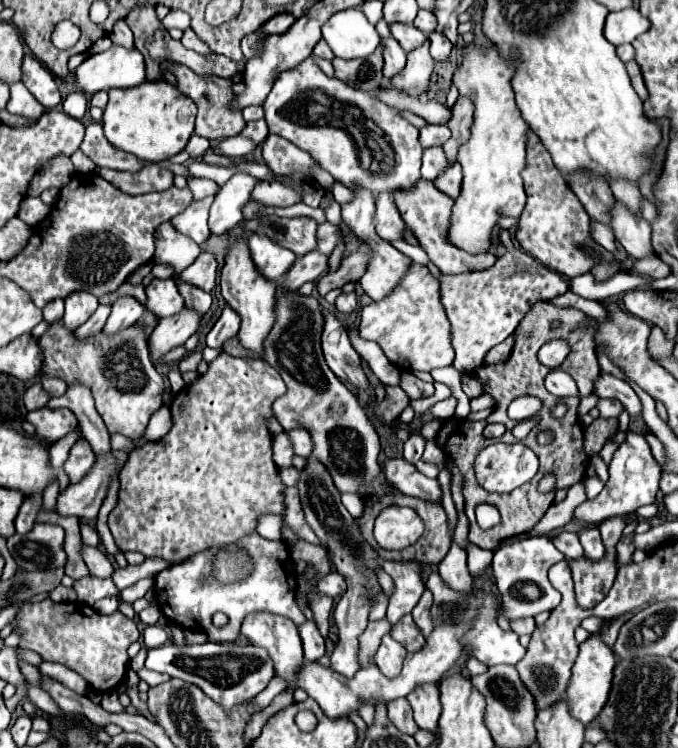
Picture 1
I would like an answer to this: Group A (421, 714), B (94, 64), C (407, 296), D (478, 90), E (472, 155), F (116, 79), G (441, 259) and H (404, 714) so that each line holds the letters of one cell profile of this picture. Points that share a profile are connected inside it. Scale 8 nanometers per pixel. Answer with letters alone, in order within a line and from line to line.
A
B F
C
D E
G
H

